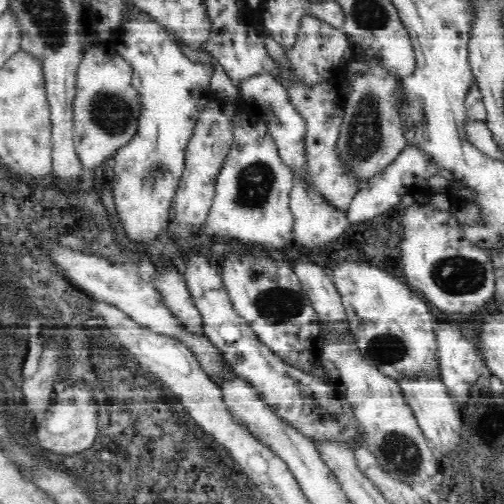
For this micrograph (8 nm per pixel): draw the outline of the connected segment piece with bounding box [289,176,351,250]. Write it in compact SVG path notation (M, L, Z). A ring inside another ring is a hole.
M298 176L293 181L293 189L289 196L289 207L294 217L296 240L306 250L318 250L322 246L328 248L332 242L338 242L351 226L346 218L346 210L338 210L327 204L327 201L311 192L311 189L307 188L307 185L303 184Z

